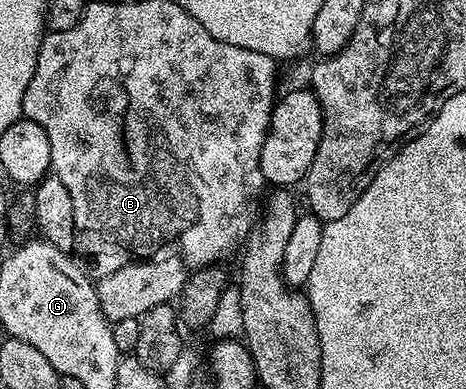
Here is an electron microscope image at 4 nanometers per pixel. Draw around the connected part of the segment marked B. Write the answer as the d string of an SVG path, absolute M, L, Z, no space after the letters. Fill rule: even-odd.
M126 104L122 116L110 116L110 120L114 120L110 152L82 180L82 196L74 188L68 188L74 219L73 251L94 267L93 275L98 278L139 258L153 257L161 244L181 241L185 232L202 224L198 172L194 172L194 164L186 164L174 152L162 120L150 116L150 112L142 112L142 108L134 108L134 104Z

